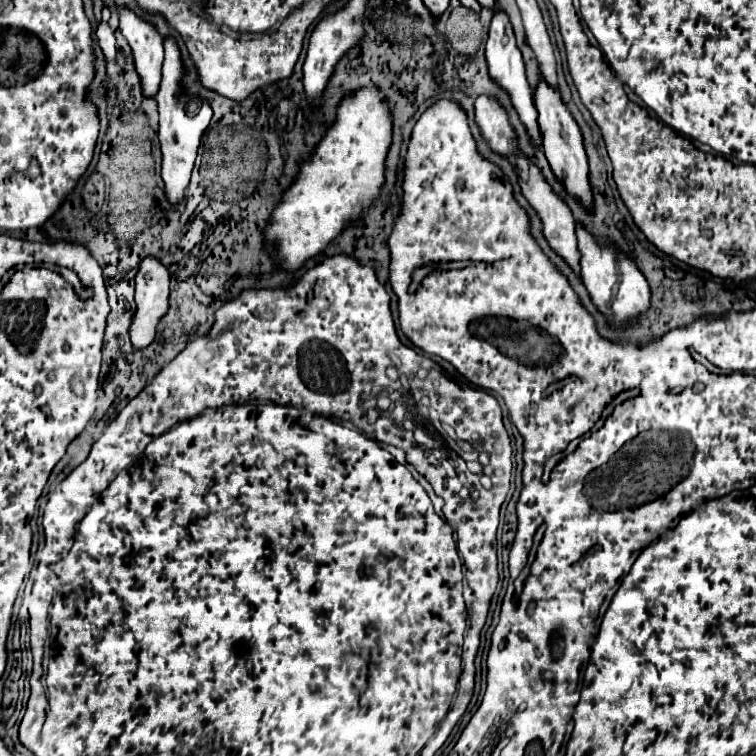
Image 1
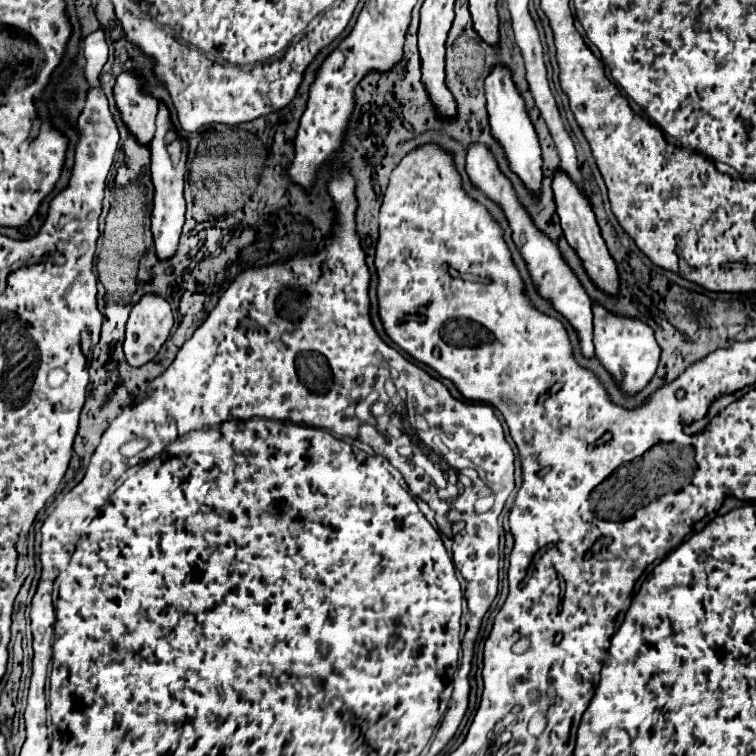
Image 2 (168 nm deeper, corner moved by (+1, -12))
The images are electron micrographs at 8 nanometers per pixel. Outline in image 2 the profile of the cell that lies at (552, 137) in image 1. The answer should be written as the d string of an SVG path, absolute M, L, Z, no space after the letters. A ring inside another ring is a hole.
M556 172L554 182L552 182L552 190L554 190L554 200L558 206L558 216L560 216L560 226L564 230L564 236L568 240L568 244L576 250L576 254L582 260L582 266L586 270L586 274L590 276L590 280L594 282L596 288L600 288L604 294L608 296L616 296L618 294L618 270L616 264L600 236L600 228L596 224L594 212L592 212L592 204L586 196L582 196L582 192L576 188L576 184L564 174L564 172Z

